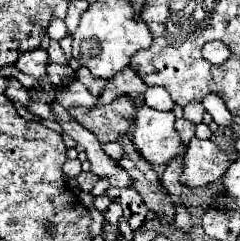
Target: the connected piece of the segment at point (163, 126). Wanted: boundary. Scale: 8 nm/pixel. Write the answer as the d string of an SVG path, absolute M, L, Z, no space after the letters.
M140 106L134 116L134 144L136 150L150 164L166 164L186 154L180 134L174 130L174 112L160 112Z

